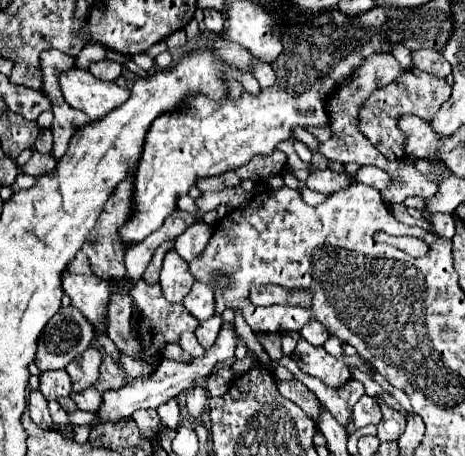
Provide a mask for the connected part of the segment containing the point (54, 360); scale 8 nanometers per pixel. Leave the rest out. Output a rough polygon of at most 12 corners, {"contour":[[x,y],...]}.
{"contour":[[58,311],[40,333],[42,373],[66,365],[94,339],[84,319]]}

